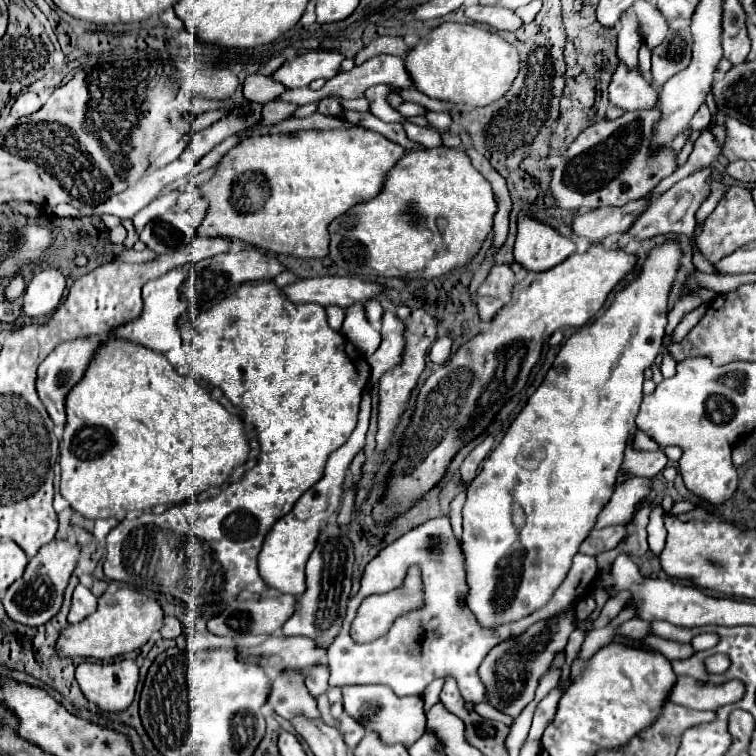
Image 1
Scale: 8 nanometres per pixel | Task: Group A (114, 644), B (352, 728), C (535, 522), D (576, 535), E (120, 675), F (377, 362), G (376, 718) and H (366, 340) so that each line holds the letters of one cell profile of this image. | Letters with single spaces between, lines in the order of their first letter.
A
B
C D
E
F
G
H

